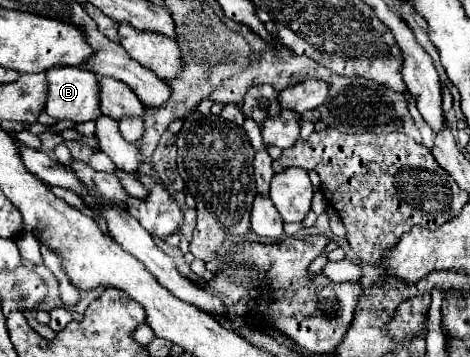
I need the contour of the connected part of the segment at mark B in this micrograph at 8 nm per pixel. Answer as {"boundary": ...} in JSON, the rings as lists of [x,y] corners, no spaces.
{"boundary":[[[54,67],[52,71],[46,71],[48,77],[48,101],[46,101],[46,113],[60,121],[60,119],[72,119],[76,123],[82,121],[94,121],[100,113],[100,81],[92,71],[86,71],[82,67]]]}

